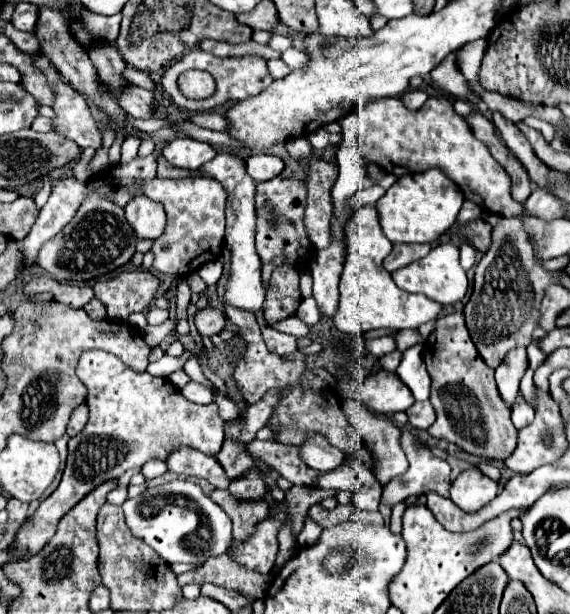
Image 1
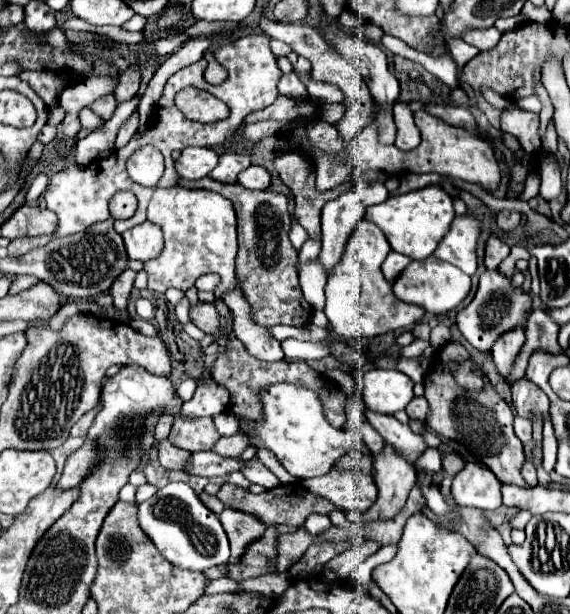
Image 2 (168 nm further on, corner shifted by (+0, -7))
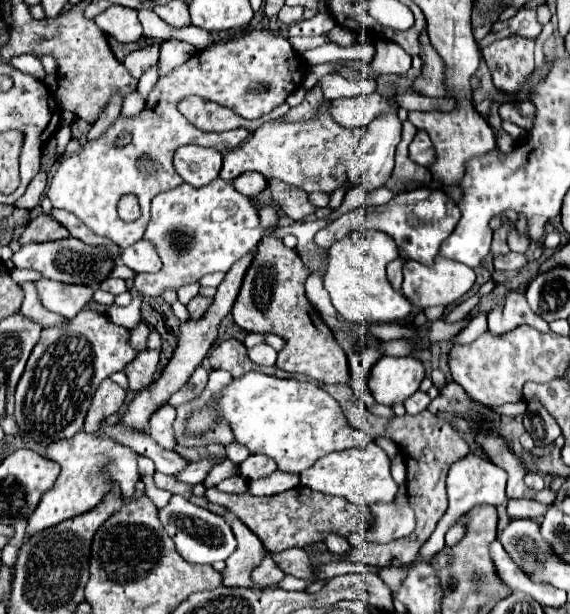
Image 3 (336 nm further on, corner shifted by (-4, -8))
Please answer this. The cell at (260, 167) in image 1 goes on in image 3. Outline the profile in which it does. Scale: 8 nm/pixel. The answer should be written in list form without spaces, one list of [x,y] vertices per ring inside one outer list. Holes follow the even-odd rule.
[[[247,172],[247,174],[241,174],[239,178],[235,178],[233,186],[235,186],[237,192],[241,192],[241,194],[245,194],[249,198],[255,198],[267,188],[267,180],[263,178],[263,174]]]

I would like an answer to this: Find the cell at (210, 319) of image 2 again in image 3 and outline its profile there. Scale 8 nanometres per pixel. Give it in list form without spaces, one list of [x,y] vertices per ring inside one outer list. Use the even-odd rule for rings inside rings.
[[[195,296],[195,298],[193,298],[189,304],[187,304],[187,310],[189,310],[191,318],[193,318],[193,320],[199,320],[199,318],[203,318],[203,314],[205,314],[205,310],[209,310],[211,302],[213,302],[213,298]]]

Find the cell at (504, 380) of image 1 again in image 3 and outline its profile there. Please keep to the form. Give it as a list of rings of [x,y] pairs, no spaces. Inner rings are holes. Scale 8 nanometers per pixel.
[[[517,292],[507,294],[503,298],[503,304],[489,310],[489,334],[491,336],[503,336],[505,332],[513,330],[515,326],[521,324],[533,324],[533,328],[547,332],[549,326],[543,318],[535,316],[533,310],[527,306],[525,298]]]

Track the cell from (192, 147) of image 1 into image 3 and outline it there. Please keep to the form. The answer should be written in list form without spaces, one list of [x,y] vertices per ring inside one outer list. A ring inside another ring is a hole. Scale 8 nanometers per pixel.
[[[183,146],[175,152],[175,170],[187,184],[195,188],[213,182],[219,176],[221,162],[221,152],[213,148]]]

